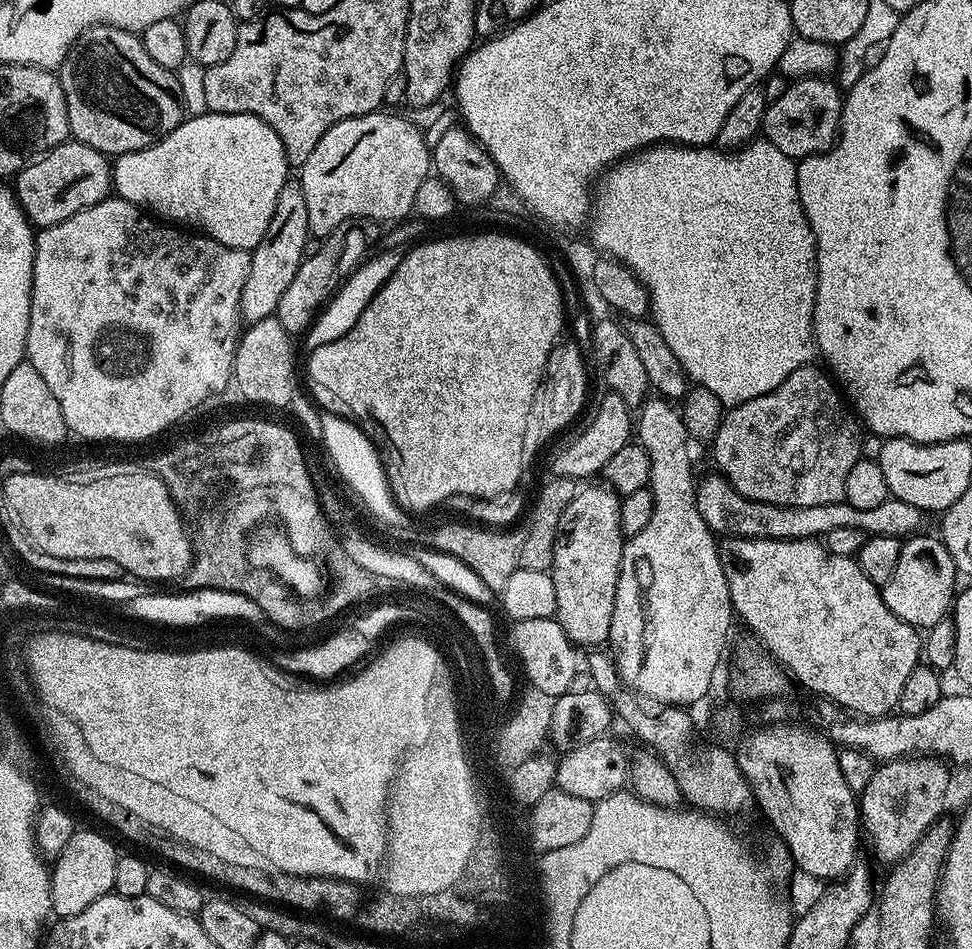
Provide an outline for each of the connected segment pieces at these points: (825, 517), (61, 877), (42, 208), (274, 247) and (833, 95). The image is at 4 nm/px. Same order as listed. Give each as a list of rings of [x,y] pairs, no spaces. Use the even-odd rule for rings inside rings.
[[[719,474],[699,481],[696,490],[698,510],[712,533],[720,538],[746,538],[747,540],[811,540],[823,538],[830,530],[862,530],[869,537],[899,536],[911,538],[923,533],[926,513],[910,502],[888,499],[882,506],[871,510],[858,510],[846,502],[826,506],[804,506],[802,508],[779,508],[773,504],[762,504],[757,500],[738,494],[738,490]]]
[[[77,830],[50,868],[52,912],[60,918],[82,914],[90,902],[98,902],[98,898],[109,895],[114,886],[117,855],[118,849],[102,833]]]
[[[69,139],[43,156],[27,163],[15,173],[14,191],[28,223],[37,229],[49,228],[98,202],[109,199],[113,191],[109,157],[90,146]]]
[[[292,178],[282,186],[281,193],[278,194],[277,208],[268,232],[260,244],[251,250],[250,270],[240,299],[240,315],[248,324],[275,313],[282,293],[286,286],[290,286],[294,274],[298,274],[298,266],[304,261],[306,249],[309,247],[308,240],[310,241],[310,233],[306,218],[306,198],[300,189],[299,179]]]
[[[823,75],[801,76],[789,83],[782,98],[769,103],[764,114],[763,139],[768,140],[782,154],[799,162],[819,152],[829,152],[838,139],[840,112],[844,109],[844,96],[837,81]]]

